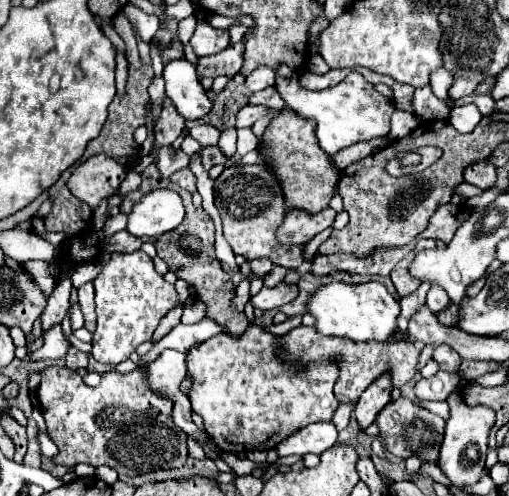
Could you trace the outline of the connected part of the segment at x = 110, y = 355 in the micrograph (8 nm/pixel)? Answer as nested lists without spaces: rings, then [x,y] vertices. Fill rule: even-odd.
[[[144,252],[112,254],[110,262],[102,266],[100,276],[94,280],[94,288],[98,328],[92,338],[92,356],[110,366],[128,360],[140,344],[152,340],[162,316],[180,304],[174,286],[154,270],[152,258]]]

